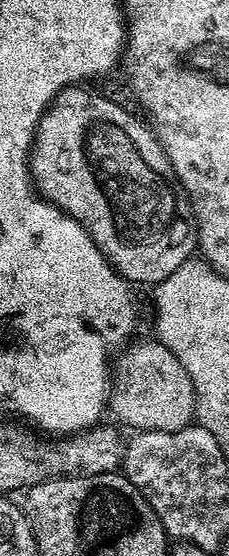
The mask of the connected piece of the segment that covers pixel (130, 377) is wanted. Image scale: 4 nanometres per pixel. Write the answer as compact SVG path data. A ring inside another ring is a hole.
M151 337L143 343L131 342L126 352L118 359L118 368L113 368L112 379L118 382L118 388L112 391L112 407L119 424L127 423L134 427L135 432L149 431L179 431L191 426L196 419L198 398L194 396L192 377L180 365L177 357L168 350L157 338ZM142 363L150 363L145 367ZM154 371L162 371L162 419L154 423Z

